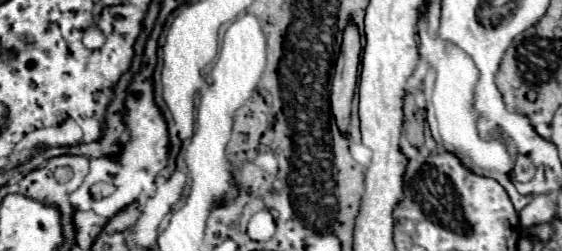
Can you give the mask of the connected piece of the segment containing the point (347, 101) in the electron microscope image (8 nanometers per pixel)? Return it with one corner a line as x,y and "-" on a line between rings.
348,25
344,31
342,51
336,61
336,75
332,85
332,115
342,135
348,135
350,127
350,107
354,89
358,83
358,65
360,65
360,35
354,25

